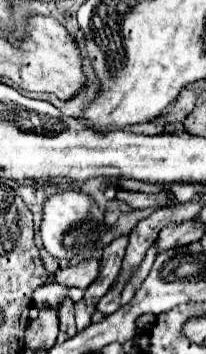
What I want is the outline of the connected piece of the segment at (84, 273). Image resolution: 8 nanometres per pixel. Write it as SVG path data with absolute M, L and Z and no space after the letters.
M88 258L88 260L82 260L80 264L76 264L76 266L70 266L70 268L56 272L54 280L60 282L62 286L66 286L66 288L74 286L74 288L86 290L98 278L98 272L100 272L100 260Z

